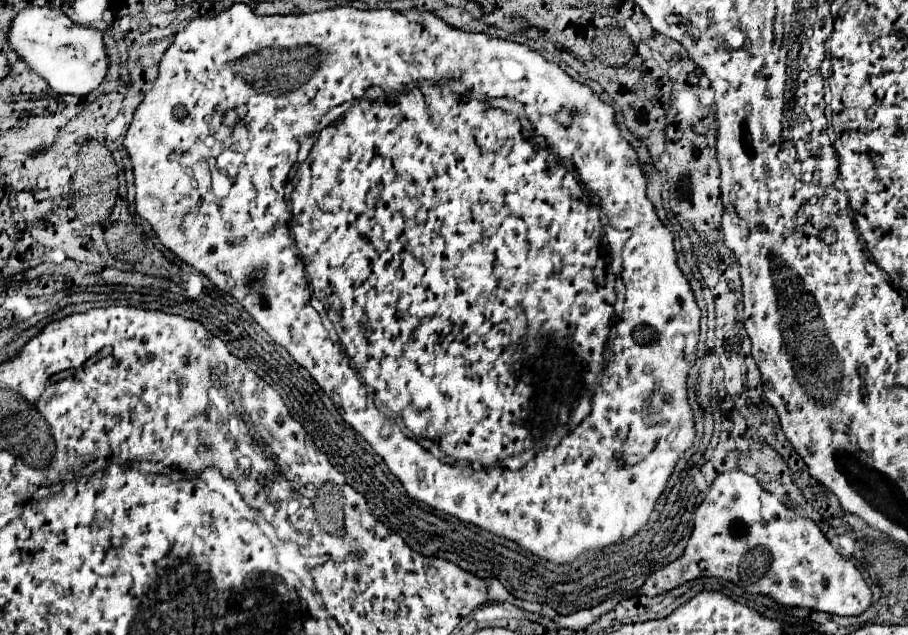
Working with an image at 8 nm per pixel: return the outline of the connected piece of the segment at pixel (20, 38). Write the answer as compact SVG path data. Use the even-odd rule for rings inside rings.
M32 6L20 10L10 22L6 42L28 68L32 68L50 84L56 94L86 96L106 76L108 58L104 52L102 32L86 26L76 26L62 10L50 6Z

